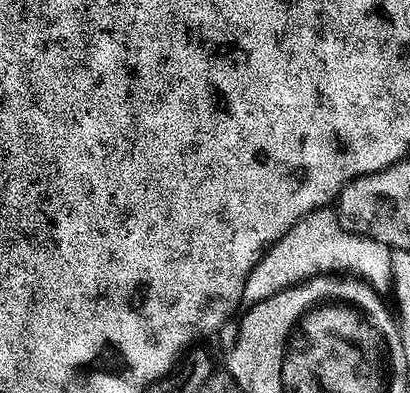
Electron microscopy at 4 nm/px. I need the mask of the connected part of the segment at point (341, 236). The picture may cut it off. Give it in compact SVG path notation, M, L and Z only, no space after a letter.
M333 209L314 210L301 218L280 240L270 245L265 256L246 278L242 301L246 304L263 302L286 290L298 286L309 278L317 278L329 272L347 272L368 283L373 290L389 291L392 286L391 249L375 238L367 238L361 232L347 230Z

